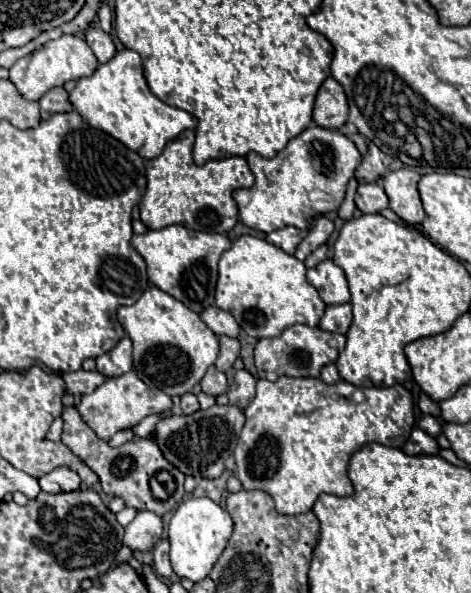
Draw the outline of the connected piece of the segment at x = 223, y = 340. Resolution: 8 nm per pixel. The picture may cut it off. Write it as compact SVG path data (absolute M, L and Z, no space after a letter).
M220 336L218 342L220 342L220 354L218 354L218 360L214 366L216 366L216 370L226 372L232 368L234 360L240 354L240 342L236 338L228 338L228 336Z

